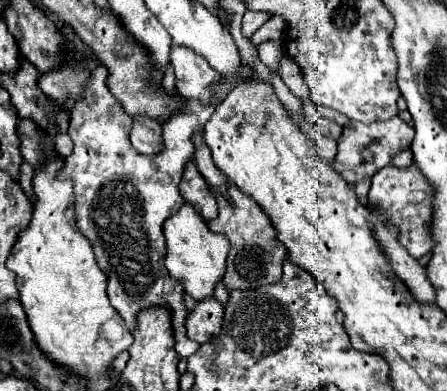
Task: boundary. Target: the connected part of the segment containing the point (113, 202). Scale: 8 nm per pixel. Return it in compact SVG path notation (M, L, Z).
M96 66L84 98L70 114L68 134L74 142L74 152L66 158L64 176L74 180L76 224L90 240L100 270L108 276L110 304L124 318L128 330L136 330L136 316L140 310L156 306L168 308L176 352L186 358L194 354L200 344L190 340L184 328L188 314L182 298L184 288L164 270L166 242L162 236L162 224L184 204L178 182L186 160L194 152L192 134L204 128L216 108L204 108L204 104L196 104L196 100L184 100L180 108L162 122L164 152L144 156L128 142L132 118L112 96L106 80L108 70Z

